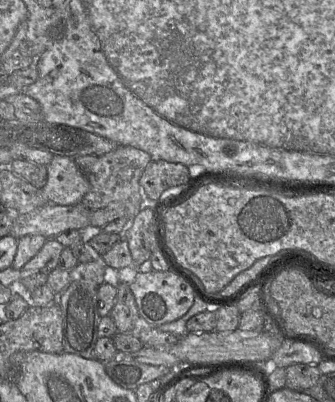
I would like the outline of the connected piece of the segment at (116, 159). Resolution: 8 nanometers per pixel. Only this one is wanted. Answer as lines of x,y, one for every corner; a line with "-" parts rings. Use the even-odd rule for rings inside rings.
118,146
104,155
79,156
74,160
90,183
90,191
81,202
88,209
101,209
113,202
121,202
129,208
129,216
124,217
133,219
141,208
152,204
153,201
144,196
140,186
143,171
152,162
152,157
145,151
132,146

